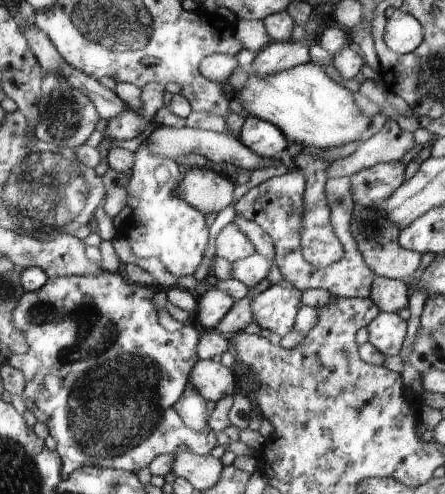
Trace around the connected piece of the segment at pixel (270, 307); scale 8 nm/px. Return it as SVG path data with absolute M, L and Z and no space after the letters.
M282 279L251 299L253 323L268 328L281 337L293 330L296 314L302 306L302 290L292 281Z

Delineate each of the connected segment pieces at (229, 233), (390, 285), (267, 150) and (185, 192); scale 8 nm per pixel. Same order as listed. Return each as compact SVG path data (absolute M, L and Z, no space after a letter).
M232 221L218 234L216 252L213 256L225 258L228 262L234 263L255 253L256 249L250 239Z
M376 277L371 284L370 300L380 306L380 311L397 313L402 308L408 307L410 289L403 280Z
M248 116L240 130L240 140L261 157L273 159L286 152L289 143L285 133L274 123Z
M184 167L182 178L177 180L173 191L182 201L193 205L202 213L220 212L234 200L234 189L237 182L229 180L224 172L217 173L213 168Z

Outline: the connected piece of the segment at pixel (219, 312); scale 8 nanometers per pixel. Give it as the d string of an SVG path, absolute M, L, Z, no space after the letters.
M209 289L196 297L197 308L194 314L200 322L201 329L214 329L232 308L234 301L228 292Z

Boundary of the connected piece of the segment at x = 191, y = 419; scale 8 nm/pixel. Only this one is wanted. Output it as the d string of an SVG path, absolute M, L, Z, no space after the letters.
M186 383L185 390L176 402L177 412L194 431L208 430L207 418L210 411L207 400L190 384Z

